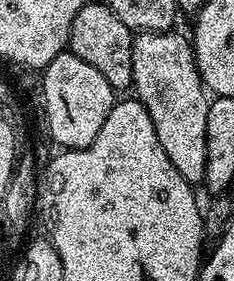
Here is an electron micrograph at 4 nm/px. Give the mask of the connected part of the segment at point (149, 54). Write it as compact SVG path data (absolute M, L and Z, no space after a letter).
M141 31L133 37L132 90L154 121L158 142L174 168L178 169L178 174L198 186L203 183L206 170L206 121L210 100L197 71L191 41L177 32Z

